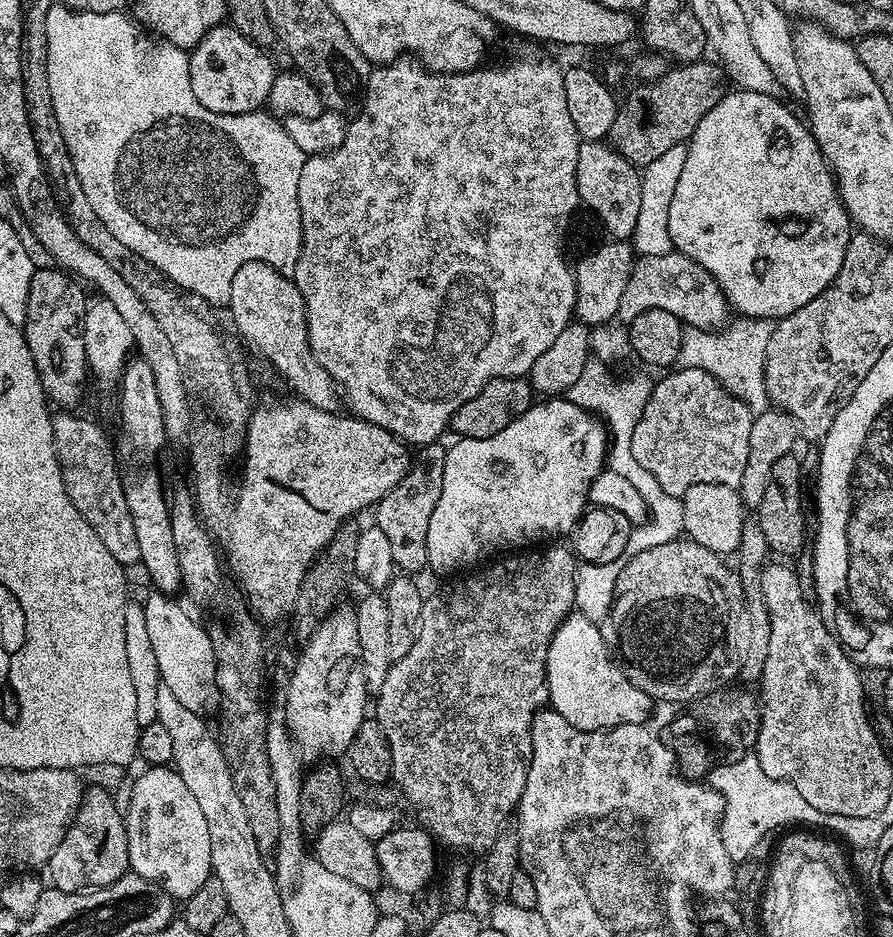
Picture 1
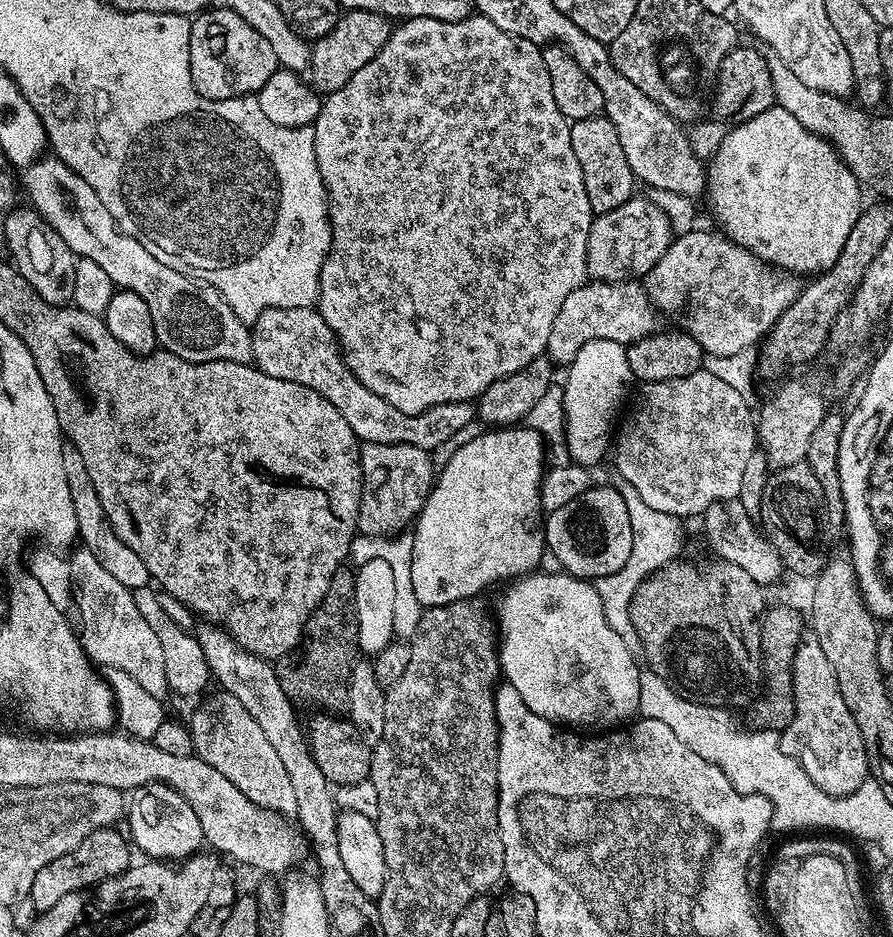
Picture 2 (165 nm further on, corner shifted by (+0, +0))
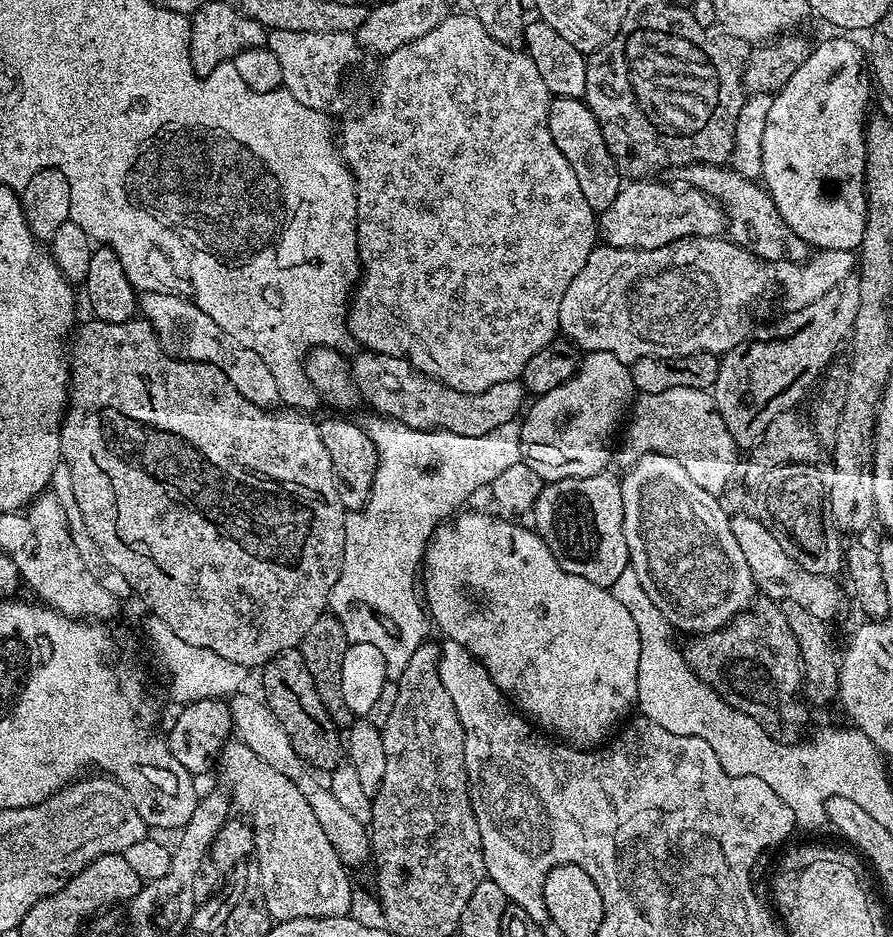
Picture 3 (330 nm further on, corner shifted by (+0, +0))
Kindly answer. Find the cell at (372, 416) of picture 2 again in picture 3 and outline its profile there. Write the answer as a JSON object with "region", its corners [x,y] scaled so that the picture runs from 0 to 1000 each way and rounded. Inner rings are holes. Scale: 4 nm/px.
{"region":[[[355,369],[344,377],[340,384],[340,398],[346,408],[364,428],[368,427],[376,435],[394,435],[404,423],[420,443],[445,448],[474,461],[539,465],[559,461],[567,450],[578,448],[589,431],[589,419],[581,404],[558,408],[558,412],[549,412],[549,416],[535,420],[522,420],[473,399],[459,391],[457,384],[445,380],[408,374],[403,385],[393,393],[383,377],[375,371]]]}

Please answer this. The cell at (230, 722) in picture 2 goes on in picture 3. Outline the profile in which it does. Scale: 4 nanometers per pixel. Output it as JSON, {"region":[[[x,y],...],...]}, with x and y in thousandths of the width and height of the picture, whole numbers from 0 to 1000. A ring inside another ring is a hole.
{"region":[[[268,788],[256,789],[244,808],[244,824],[251,831],[250,840],[258,846],[261,859],[270,862],[272,870],[282,880],[282,904],[287,922],[284,930],[291,935],[291,949],[298,958],[298,971],[306,983],[328,982],[344,978],[389,978],[394,969],[394,939],[390,936],[391,927],[381,918],[374,903],[365,892],[361,879],[352,871],[337,844],[325,830],[311,826],[293,809],[284,805],[280,797]]]}

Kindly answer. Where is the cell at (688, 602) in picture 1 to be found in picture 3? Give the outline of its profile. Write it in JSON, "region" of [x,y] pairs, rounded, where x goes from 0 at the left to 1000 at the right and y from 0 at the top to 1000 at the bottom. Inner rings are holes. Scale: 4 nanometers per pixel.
{"region":[[[848,644],[844,651],[834,653],[832,657],[823,657],[813,672],[776,678],[772,682],[775,684],[765,688],[764,695],[777,719],[782,719],[782,724],[800,735],[814,751],[822,753],[822,758],[831,758],[831,762],[844,766],[844,771],[856,776],[858,783],[873,793],[886,794],[901,784],[900,776],[905,773],[905,760],[907,761],[906,752],[897,746],[900,703],[894,681],[889,672],[885,672],[885,664],[880,664],[880,655],[876,655],[872,644],[854,644]]]}

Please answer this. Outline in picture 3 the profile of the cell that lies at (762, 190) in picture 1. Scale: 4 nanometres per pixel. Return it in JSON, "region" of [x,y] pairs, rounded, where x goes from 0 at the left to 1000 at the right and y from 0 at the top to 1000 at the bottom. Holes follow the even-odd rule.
{"region":[[[936,36],[933,43],[923,43],[906,54],[903,66],[889,75],[889,83],[865,102],[862,122],[858,122],[858,143],[853,143],[853,195],[865,206],[871,228],[880,233],[880,241],[914,267],[962,266],[970,245],[968,118],[978,91],[970,76],[969,57],[954,43],[957,42]]]}

